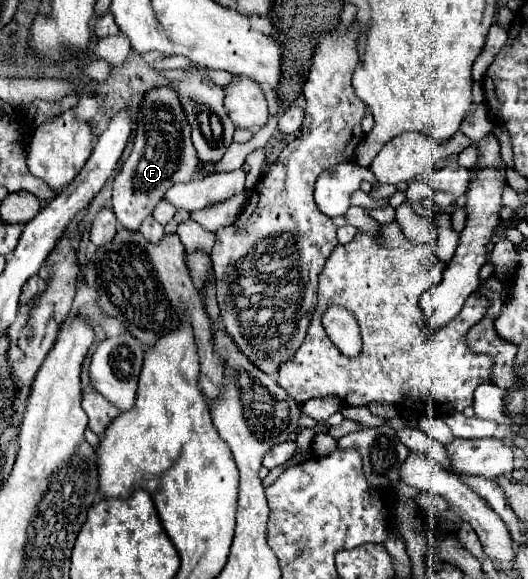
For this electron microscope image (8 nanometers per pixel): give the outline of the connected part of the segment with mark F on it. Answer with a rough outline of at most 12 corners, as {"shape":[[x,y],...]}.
{"shape":[[172,86],[142,98],[114,214],[138,230],[198,168]]}

